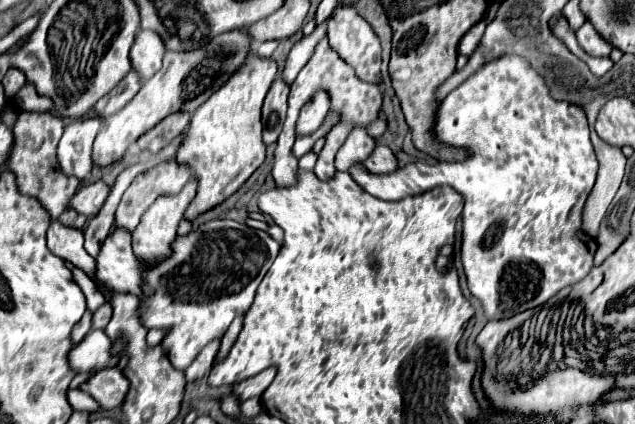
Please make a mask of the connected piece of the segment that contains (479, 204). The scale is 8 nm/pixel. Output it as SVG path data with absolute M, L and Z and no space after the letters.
M505 55L505 57L499 57L499 59L485 63L475 75L471 75L465 83L461 83L457 89L453 89L443 99L439 119L437 119L437 125L435 125L435 135L441 143L447 141L447 145L471 149L471 157L465 163L437 163L437 165L407 163L407 165L395 169L395 173L382 175L367 173L367 169L363 169L363 165L351 165L349 171L351 171L353 181L359 187L363 187L363 191L371 193L373 197L387 201L398 201L407 197L407 195L419 195L423 191L429 191L431 187L439 187L441 183L451 185L453 189L457 189L463 195L463 199L465 199L465 205L463 205L463 245L461 245L463 267L465 267L469 291L481 301L487 319L507 319L507 317L513 317L517 313L523 313L525 309L533 309L537 305L543 305L547 299L557 295L563 287L575 285L575 283L579 283L581 279L587 277L587 273L593 267L593 253L597 249L597 243L581 231L581 211L583 211L585 199L587 199L587 195L589 195L589 191L595 183L595 177L597 177L597 157L595 157L595 151L593 151L593 145L591 145L591 139L589 139L589 125L587 125L587 115L583 113L583 107L579 107L575 103L551 99L545 81L527 65L527 61L523 57Z

